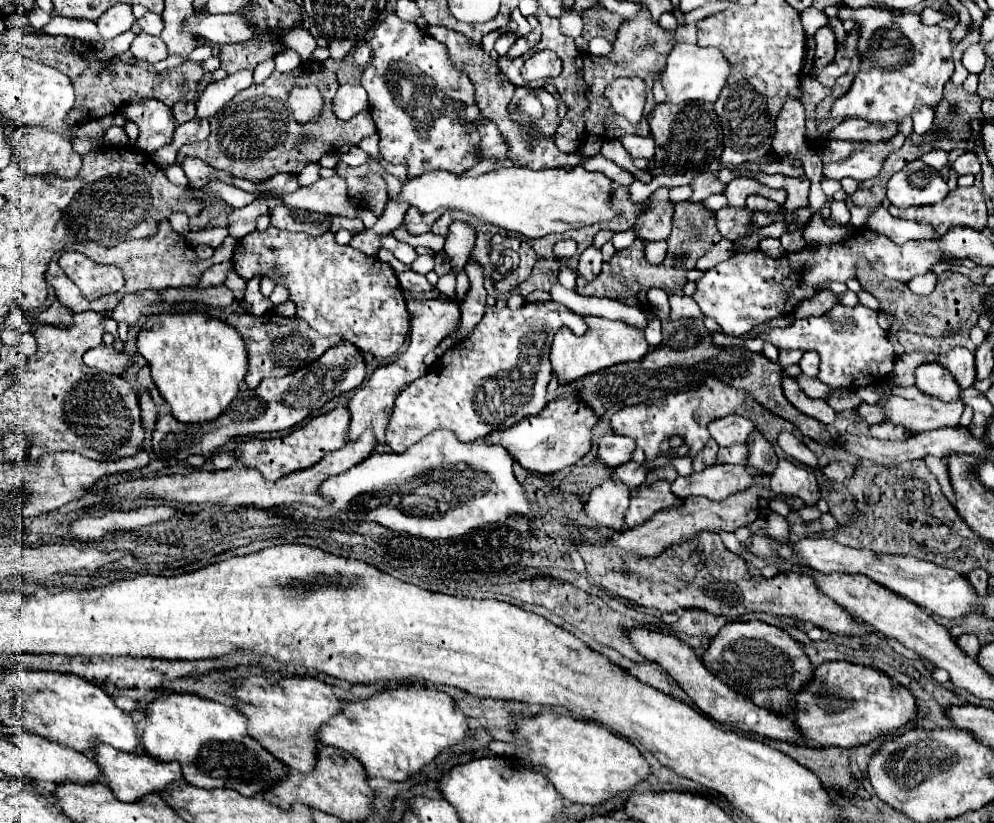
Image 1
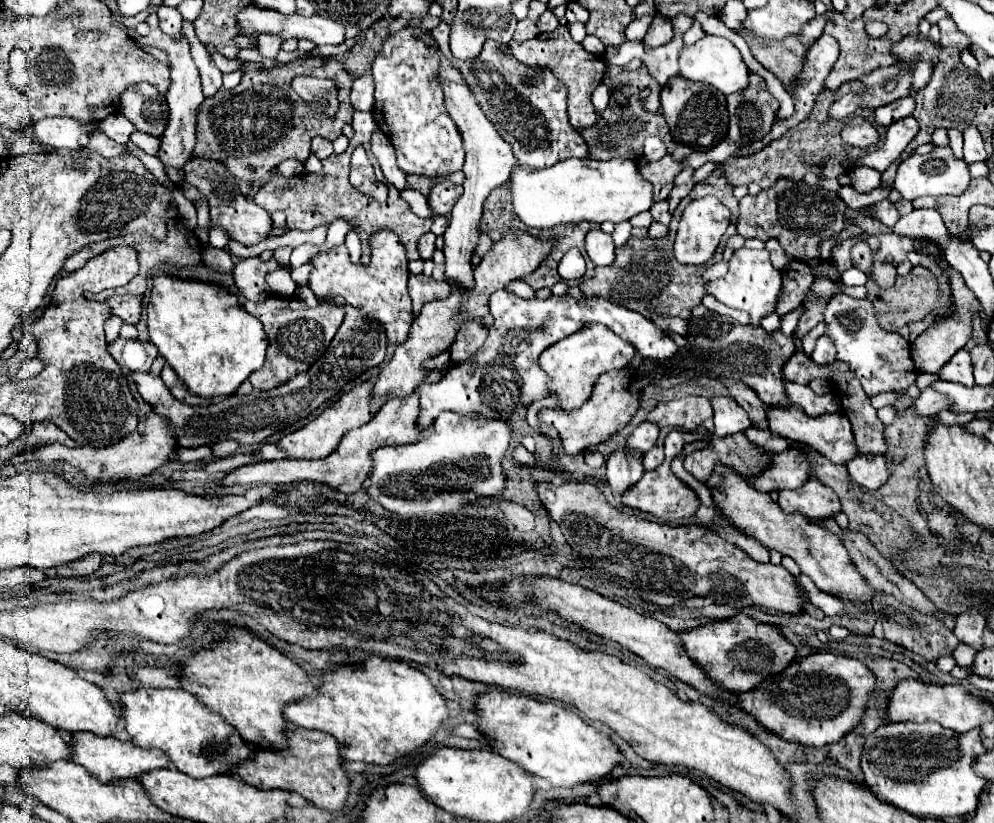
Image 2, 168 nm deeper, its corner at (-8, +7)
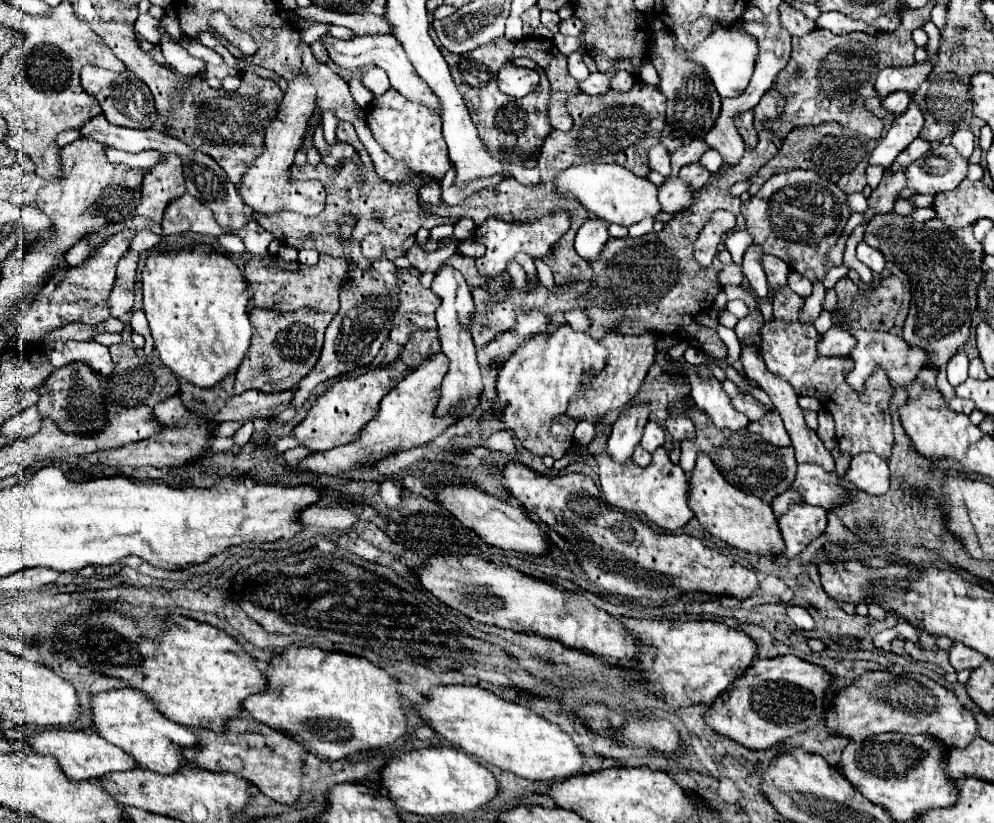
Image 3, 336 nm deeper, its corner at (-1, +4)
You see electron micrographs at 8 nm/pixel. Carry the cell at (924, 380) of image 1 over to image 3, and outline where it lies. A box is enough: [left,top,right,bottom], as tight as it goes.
[948,351,968,387]

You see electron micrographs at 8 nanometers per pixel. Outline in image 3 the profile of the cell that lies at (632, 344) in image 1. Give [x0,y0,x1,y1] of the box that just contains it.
[494,325,606,459]

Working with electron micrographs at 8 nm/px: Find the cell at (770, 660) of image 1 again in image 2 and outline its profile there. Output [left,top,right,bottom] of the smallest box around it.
[681,614,797,692]

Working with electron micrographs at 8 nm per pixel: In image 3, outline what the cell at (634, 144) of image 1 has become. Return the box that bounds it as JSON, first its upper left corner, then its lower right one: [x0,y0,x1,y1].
[648,145,670,177]

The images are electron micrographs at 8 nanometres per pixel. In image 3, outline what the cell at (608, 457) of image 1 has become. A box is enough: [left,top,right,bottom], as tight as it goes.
[640,421,666,453]

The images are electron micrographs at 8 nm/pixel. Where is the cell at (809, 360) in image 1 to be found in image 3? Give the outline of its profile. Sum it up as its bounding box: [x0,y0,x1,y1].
[818,327,856,355]

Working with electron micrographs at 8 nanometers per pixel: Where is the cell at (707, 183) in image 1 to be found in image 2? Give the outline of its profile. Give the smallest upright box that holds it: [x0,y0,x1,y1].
[717,80,865,190]

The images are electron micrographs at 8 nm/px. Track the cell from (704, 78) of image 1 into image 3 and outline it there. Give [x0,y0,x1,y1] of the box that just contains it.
[686,27,758,97]

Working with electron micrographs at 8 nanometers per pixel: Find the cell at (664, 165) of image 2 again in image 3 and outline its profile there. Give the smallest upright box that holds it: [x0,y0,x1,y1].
[672,139,710,177]

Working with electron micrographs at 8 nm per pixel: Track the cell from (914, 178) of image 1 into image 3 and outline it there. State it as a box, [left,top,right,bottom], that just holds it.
[908,145,968,193]

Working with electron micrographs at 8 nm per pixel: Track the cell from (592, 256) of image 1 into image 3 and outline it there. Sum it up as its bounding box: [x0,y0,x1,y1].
[576,219,608,259]

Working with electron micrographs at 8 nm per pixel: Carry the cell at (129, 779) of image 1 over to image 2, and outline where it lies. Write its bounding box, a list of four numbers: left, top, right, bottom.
[73,732,171,782]

